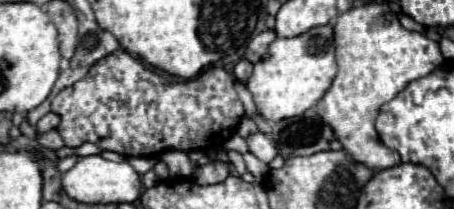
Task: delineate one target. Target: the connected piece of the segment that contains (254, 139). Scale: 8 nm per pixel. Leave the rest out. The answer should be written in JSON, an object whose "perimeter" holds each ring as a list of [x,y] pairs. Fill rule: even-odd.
{"perimeter":[[[254,132],[254,134],[250,134],[248,138],[246,138],[246,144],[248,144],[248,150],[258,158],[258,160],[262,160],[262,162],[272,162],[274,160],[274,156],[276,156],[276,146],[274,146],[274,142],[266,136],[266,134],[262,134],[262,132]]]}

